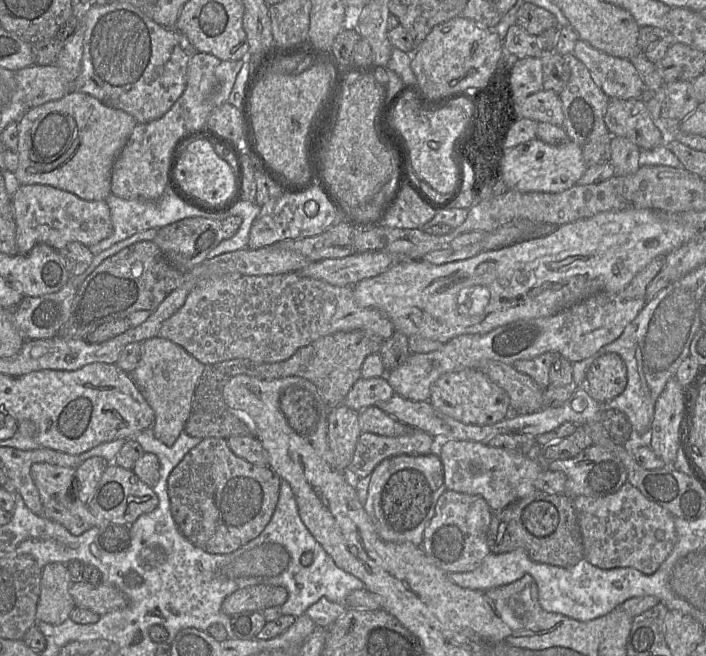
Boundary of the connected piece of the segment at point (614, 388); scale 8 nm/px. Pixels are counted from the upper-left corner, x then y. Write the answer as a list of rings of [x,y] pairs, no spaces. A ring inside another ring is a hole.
[[[605,353],[596,357],[586,372],[586,390],[601,404],[619,396],[627,385],[627,368],[620,355]]]

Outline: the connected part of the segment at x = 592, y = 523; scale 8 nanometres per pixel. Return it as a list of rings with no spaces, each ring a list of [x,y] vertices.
[[[626,482],[615,493],[573,498],[584,548],[584,558],[602,569],[632,567],[646,575],[654,573],[677,541],[674,516]]]

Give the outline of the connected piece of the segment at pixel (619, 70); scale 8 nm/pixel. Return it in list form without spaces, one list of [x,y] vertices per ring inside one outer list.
[[[579,39],[573,56],[588,69],[593,81],[609,99],[639,99],[646,90],[629,59],[608,55]]]

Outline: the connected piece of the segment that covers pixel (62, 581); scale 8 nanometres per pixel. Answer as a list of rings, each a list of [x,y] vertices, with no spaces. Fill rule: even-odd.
[[[52,562],[43,567],[41,593],[36,611],[37,621],[59,625],[70,618],[76,607],[69,592],[72,582],[66,564]]]

